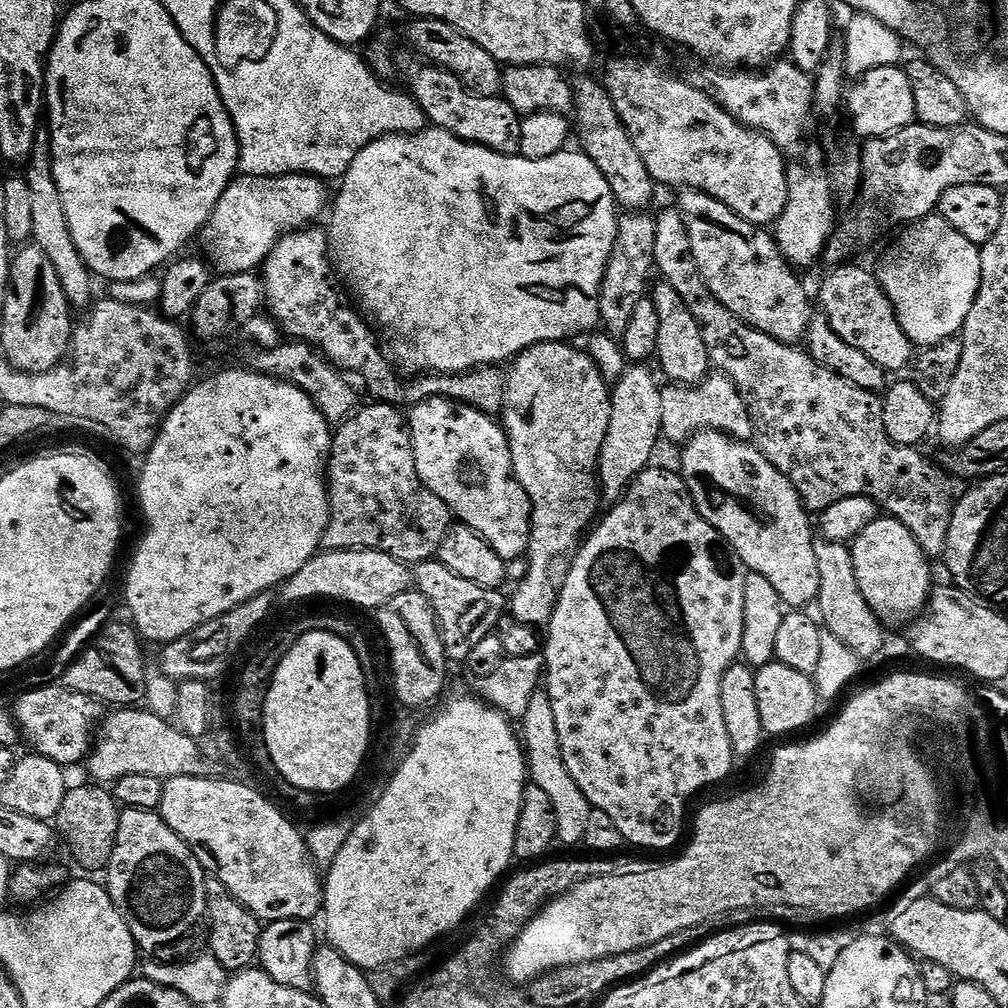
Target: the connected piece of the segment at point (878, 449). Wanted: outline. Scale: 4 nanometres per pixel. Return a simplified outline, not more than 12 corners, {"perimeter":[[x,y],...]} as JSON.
{"perimeter":[[679,207],[655,271],[809,513],[869,496],[943,557],[949,473],[877,393],[730,314]]}

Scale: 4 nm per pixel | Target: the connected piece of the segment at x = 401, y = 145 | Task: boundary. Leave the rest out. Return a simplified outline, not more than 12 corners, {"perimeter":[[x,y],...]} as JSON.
{"perimeter":[[377,136],[327,225],[412,374],[600,324],[587,154]]}

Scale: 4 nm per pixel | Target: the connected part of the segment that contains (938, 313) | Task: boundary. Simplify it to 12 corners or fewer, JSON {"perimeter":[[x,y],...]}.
{"perimeter":[[909,223],[878,279],[917,349],[961,335],[978,245]]}

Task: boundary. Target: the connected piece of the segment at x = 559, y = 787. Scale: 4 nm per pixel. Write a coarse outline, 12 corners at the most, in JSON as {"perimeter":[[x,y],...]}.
{"perimeter":[[547,691],[522,727],[531,783],[550,794],[559,843],[579,845],[593,806],[566,770]]}

